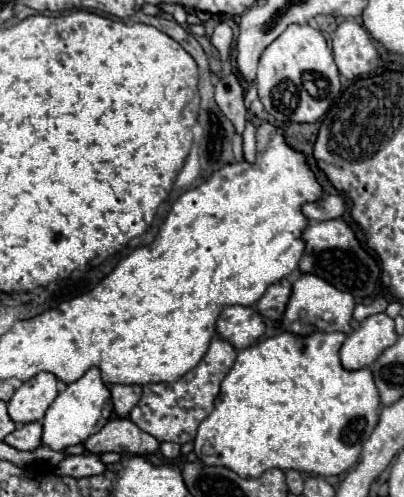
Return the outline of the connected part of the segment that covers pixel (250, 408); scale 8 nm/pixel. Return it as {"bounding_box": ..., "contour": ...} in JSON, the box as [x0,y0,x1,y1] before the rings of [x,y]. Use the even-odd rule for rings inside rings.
{"bounding_box":[194,332,380,478],"contour":[[[282,332],[274,338],[266,338],[250,348],[244,348],[238,352],[236,362],[232,366],[232,370],[226,374],[226,378],[220,384],[220,396],[216,398],[216,406],[212,410],[212,414],[200,424],[196,440],[194,440],[194,452],[198,456],[198,460],[202,460],[208,466],[224,466],[232,472],[236,472],[238,476],[244,478],[258,478],[262,476],[266,470],[270,468],[278,468],[278,470],[298,470],[298,472],[312,472],[318,476],[340,476],[344,472],[348,472],[352,466],[358,462],[362,444],[368,440],[368,436],[372,434],[372,430],[376,428],[376,420],[378,420],[378,410],[380,410],[380,396],[376,392],[374,380],[372,380],[372,372],[368,368],[362,370],[344,370],[338,358],[338,350],[344,342],[344,334],[342,332],[314,332],[308,338],[294,338],[288,332]]]}

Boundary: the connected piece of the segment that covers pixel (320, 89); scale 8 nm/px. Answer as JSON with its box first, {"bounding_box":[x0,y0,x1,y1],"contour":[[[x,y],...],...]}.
{"bounding_box":[258,24,340,122],"contour":[[[292,24],[286,28],[284,34],[280,34],[262,54],[260,64],[258,64],[258,98],[262,100],[266,112],[276,120],[276,122],[316,122],[320,120],[332,102],[340,96],[340,74],[334,64],[332,50],[326,44],[326,38],[314,30],[308,24]]]}

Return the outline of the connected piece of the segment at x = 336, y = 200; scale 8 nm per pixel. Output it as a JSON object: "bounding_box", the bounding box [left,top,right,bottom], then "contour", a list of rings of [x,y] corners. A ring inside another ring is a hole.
{"bounding_box":[302,194,344,222],"contour":[[[340,194],[334,196],[324,196],[316,202],[308,202],[302,206],[302,212],[308,220],[312,222],[322,222],[322,220],[332,220],[340,218],[344,214],[344,200]]]}

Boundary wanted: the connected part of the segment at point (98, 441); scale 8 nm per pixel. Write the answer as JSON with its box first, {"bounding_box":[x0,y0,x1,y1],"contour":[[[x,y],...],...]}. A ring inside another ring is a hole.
{"bounding_box":[86,418,160,452],"contour":[[[114,418],[86,442],[90,452],[156,452],[160,442],[128,418]]]}

